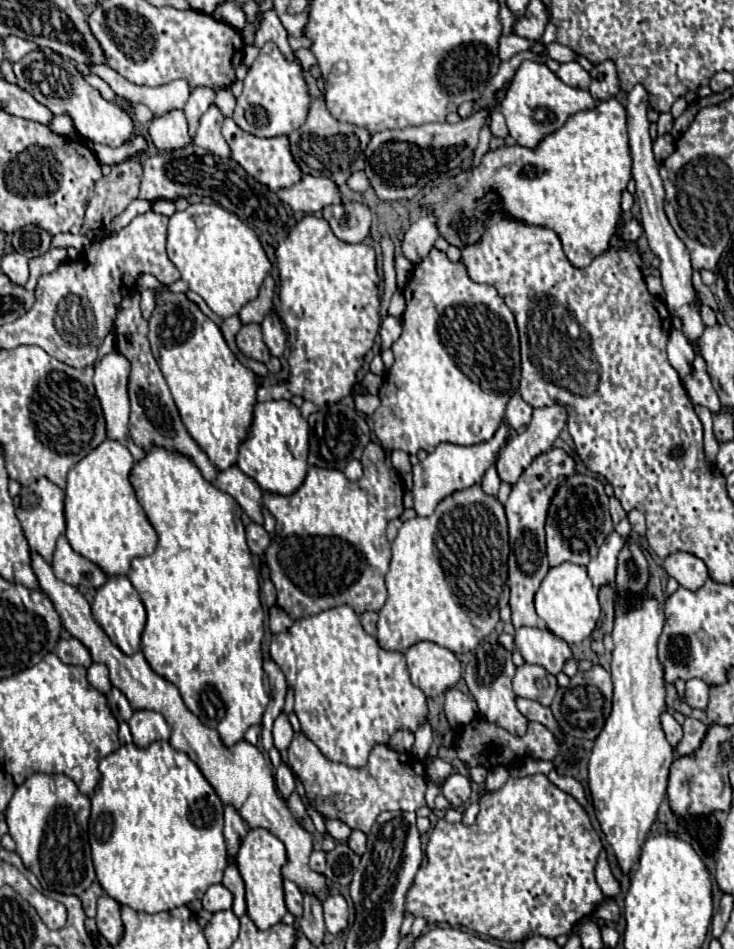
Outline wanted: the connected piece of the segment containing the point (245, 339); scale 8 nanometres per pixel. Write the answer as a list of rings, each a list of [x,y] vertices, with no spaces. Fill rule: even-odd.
[[[259,324],[241,326],[241,330],[235,336],[235,342],[237,342],[237,348],[241,350],[243,356],[253,358],[253,360],[263,362],[263,364],[269,362],[271,354],[269,354],[269,350],[261,338],[261,326]]]

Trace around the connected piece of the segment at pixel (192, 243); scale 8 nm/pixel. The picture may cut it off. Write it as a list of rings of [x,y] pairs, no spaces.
[[[201,202],[191,204],[183,212],[175,212],[169,220],[167,254],[189,288],[221,318],[239,314],[247,302],[255,300],[259,286],[271,270],[271,262],[255,230],[219,204]]]

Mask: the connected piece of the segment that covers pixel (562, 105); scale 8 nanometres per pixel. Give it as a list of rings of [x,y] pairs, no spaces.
[[[523,60],[521,68],[517,70],[515,78],[511,80],[505,98],[501,100],[501,112],[507,120],[509,134],[517,140],[517,144],[533,148],[537,146],[547,134],[561,128],[569,116],[577,114],[579,110],[593,110],[595,100],[589,92],[571,88],[557,78],[545,64]]]

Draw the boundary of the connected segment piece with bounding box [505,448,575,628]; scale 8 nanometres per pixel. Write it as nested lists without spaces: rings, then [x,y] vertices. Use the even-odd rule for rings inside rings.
[[[551,448],[549,452],[543,452],[533,460],[533,464],[521,474],[517,484],[513,484],[513,490],[509,494],[509,500],[505,502],[505,512],[509,520],[509,588],[511,588],[511,616],[513,626],[535,626],[535,628],[547,628],[547,624],[537,616],[533,606],[533,596],[549,572],[549,562],[545,554],[545,516],[547,508],[551,504],[551,496],[555,490],[563,484],[567,476],[575,474],[575,462],[571,456],[567,456],[561,448]]]

